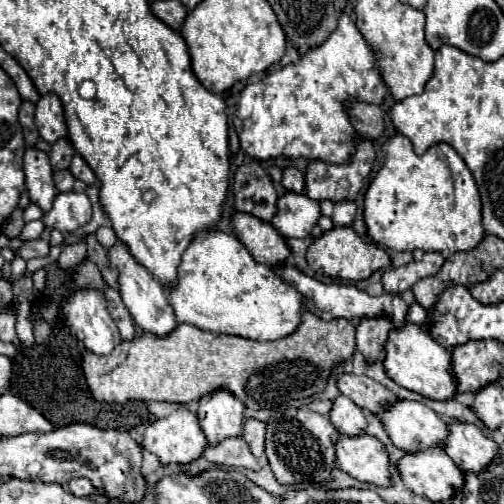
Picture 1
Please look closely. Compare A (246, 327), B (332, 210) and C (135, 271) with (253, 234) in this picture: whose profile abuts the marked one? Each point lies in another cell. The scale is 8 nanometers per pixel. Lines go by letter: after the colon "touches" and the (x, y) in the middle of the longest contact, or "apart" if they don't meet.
A: touches (250, 253)
B: apart
C: apart

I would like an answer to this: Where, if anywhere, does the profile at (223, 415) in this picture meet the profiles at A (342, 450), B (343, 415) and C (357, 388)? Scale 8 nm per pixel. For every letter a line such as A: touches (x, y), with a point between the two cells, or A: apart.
A: apart
B: apart
C: apart

